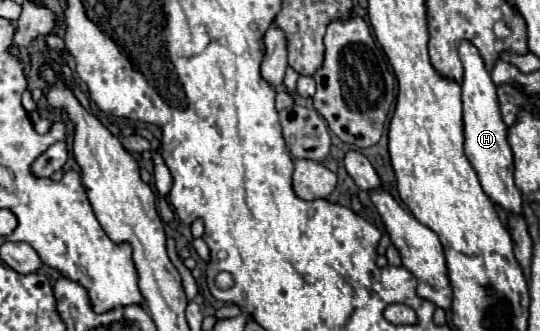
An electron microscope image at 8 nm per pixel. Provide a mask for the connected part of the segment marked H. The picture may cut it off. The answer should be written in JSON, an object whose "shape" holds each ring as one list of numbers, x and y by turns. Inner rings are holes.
{"shape":[[463,42,459,46,459,56,465,68,463,74,463,124,465,124,465,154,473,168,477,170,479,182,485,190,485,194,501,206,507,214,521,214,521,192,515,186,513,178,513,152,507,142,509,128,505,126,501,118,501,110,497,106,497,88,485,70,485,64,477,52,477,48,469,42]]}

